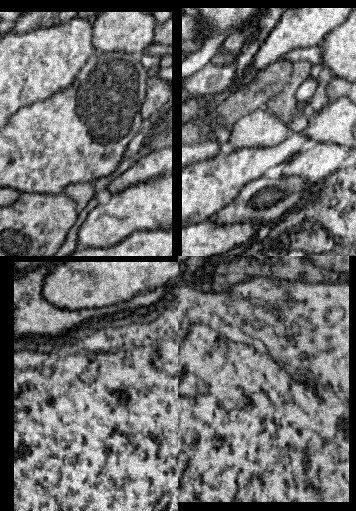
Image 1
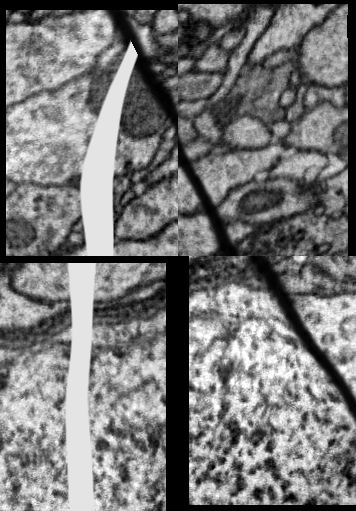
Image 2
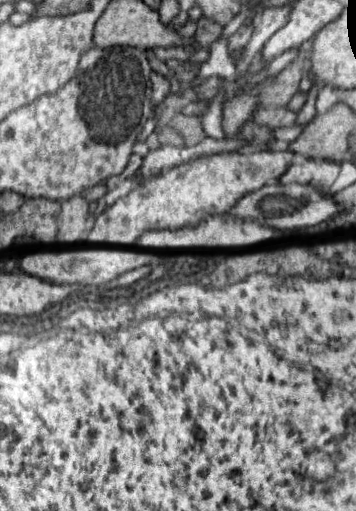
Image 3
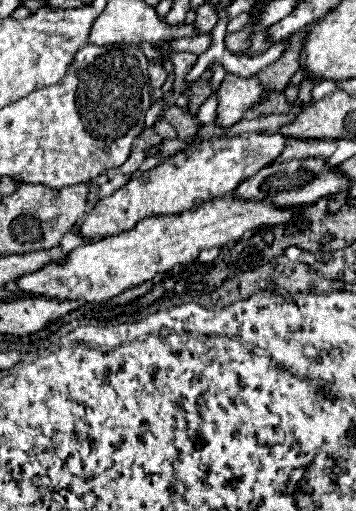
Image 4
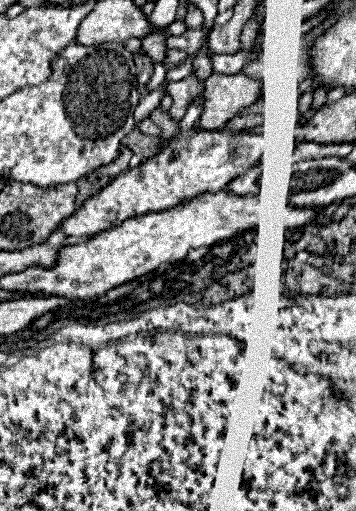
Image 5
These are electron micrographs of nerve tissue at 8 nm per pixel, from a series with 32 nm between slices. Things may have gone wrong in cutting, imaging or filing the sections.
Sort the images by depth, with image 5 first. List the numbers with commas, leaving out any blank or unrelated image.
5, 4, 3, 2, 1

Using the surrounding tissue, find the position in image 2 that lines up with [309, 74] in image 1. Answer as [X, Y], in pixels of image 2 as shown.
[292, 77]

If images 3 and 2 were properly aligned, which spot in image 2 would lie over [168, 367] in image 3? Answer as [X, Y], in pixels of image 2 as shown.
[209, 366]

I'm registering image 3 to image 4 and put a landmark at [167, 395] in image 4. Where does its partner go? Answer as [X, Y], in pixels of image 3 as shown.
[165, 382]

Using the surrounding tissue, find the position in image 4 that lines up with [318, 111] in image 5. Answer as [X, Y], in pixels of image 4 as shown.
[303, 109]

